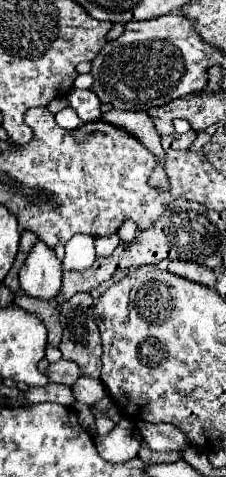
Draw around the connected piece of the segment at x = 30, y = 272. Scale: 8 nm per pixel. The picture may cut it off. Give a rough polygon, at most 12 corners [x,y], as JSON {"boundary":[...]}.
{"boundary":[[38,240],[20,270],[26,296],[52,300],[62,264]]}

